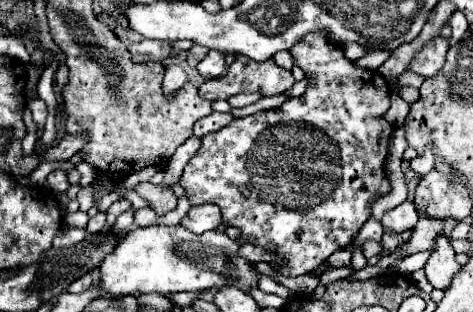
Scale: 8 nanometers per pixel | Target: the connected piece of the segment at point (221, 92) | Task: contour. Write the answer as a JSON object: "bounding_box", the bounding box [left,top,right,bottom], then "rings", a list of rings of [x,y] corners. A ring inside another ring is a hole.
{"bounding_box":[198,57,294,101],"rings":[[[236,57],[234,63],[228,67],[226,75],[220,79],[208,79],[198,89],[200,97],[208,101],[228,99],[240,91],[248,93],[262,93],[266,97],[284,93],[294,85],[294,77],[290,71],[284,71],[274,65],[274,61],[256,63],[246,57]]]}

